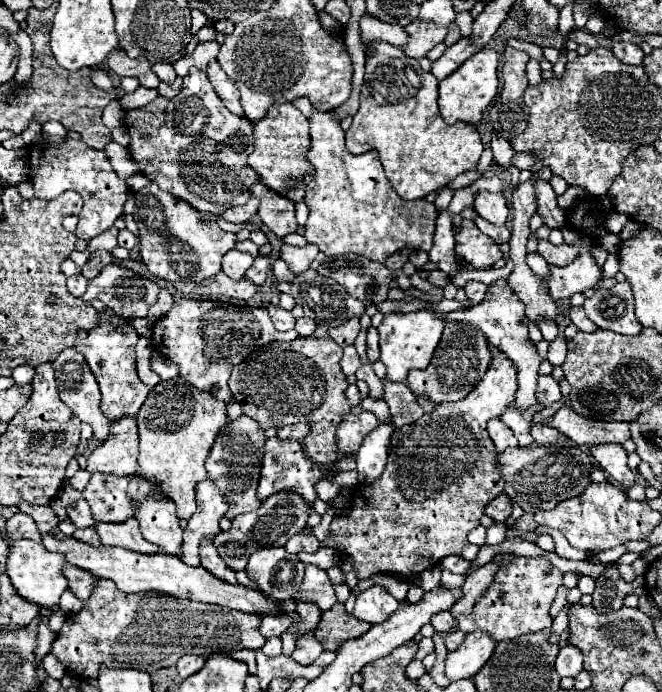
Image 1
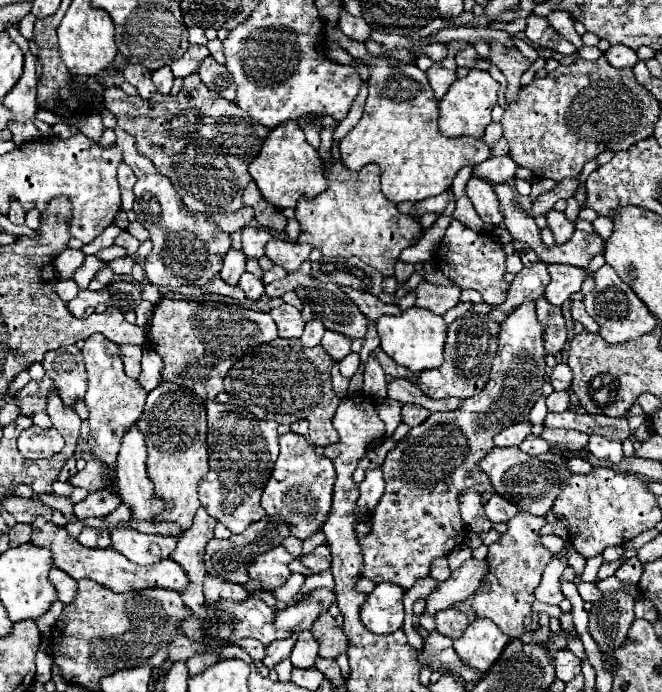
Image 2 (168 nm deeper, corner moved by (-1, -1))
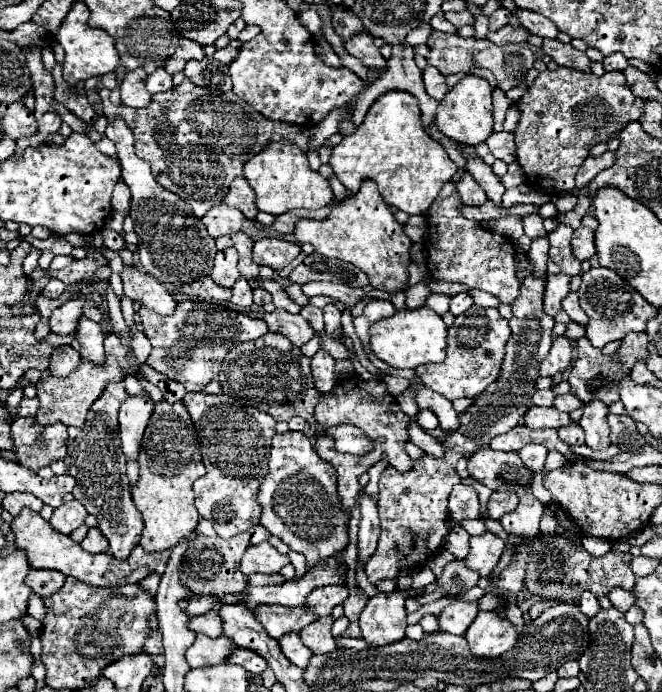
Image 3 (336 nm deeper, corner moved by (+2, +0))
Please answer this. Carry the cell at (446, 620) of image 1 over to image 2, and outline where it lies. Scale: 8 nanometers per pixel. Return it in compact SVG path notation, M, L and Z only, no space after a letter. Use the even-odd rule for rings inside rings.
M454 607L444 609L444 611L436 611L434 619L436 619L436 629L442 635L450 637L450 639L462 637L462 633L466 631L466 627L470 625L470 617L466 613L462 613L462 611L454 609Z

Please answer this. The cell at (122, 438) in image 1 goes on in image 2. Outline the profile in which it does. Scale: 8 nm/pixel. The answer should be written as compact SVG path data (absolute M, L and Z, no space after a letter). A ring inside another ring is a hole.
M90 459L82 471L78 471L68 479L68 483L72 487L82 487L88 493L94 493L102 485L112 483L112 471L106 469L102 463L98 463L98 459Z

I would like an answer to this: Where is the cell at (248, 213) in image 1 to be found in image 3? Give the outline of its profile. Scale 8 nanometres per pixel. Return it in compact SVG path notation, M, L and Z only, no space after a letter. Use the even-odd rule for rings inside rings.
M219 204L219 206L213 206L201 220L205 222L207 232L213 238L217 238L217 236L223 236L223 234L231 236L231 234L239 232L245 216L237 208L231 208L227 204Z

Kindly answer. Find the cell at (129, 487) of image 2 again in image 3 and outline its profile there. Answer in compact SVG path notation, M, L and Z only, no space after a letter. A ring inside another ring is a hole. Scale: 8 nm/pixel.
M129 396L119 410L119 440L127 460L139 458L141 438L153 412L153 400L141 396Z

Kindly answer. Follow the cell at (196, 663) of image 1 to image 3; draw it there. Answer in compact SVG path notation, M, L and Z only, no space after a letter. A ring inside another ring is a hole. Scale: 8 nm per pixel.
M197 634L197 640L193 646L187 648L187 662L191 668L201 668L201 666L213 666L227 662L229 654L233 654L239 646L225 636L209 638L205 634Z

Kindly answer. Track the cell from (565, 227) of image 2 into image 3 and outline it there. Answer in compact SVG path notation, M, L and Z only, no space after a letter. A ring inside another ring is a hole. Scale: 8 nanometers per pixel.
M557 222L557 228L549 232L549 260L547 274L581 274L581 262L571 254L571 236L573 228L569 224Z

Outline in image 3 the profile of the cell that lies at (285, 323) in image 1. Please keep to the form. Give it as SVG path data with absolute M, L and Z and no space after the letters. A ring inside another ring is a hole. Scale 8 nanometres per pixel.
M281 308L273 310L271 314L265 314L265 322L269 326L269 332L283 334L295 346L305 344L315 334L313 328L299 314L289 314L287 310L281 310Z

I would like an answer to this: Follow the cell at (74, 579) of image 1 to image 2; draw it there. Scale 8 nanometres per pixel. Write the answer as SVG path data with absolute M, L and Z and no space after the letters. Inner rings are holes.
M50 569L50 573L48 573L48 581L54 585L54 589L56 589L56 595L58 595L58 599L62 601L62 603L72 603L72 599L76 597L76 581L70 577L70 575L66 575L64 571L60 571L60 569Z

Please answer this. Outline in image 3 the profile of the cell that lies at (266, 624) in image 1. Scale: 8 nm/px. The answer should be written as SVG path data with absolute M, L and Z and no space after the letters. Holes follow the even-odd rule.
M317 586L305 600L305 610L317 618L329 616L333 606L343 604L347 598L347 586Z

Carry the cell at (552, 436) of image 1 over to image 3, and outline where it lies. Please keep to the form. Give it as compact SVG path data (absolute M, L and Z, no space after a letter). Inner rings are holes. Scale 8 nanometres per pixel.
M573 422L571 426L563 426L559 428L559 438L571 446L581 446L585 440L585 434L581 430L581 426L577 422Z

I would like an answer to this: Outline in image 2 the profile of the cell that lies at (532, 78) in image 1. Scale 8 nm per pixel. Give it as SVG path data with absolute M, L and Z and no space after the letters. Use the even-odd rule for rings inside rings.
M512 35L514 45L521 51L521 53L530 61L534 62L539 57L539 53L532 46L526 44L522 39L519 39L516 35Z

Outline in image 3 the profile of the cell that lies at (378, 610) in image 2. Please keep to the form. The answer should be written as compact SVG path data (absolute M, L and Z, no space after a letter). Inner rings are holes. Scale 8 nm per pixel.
M427 566L417 570L413 574L413 584L411 588L395 588L393 592L377 592L375 596L369 598L367 606L361 612L359 626L361 626L361 636L373 644L373 646L385 646L395 640L405 638L405 600L411 596L415 588L427 586L429 582L435 580L431 572L431 580L427 578Z

